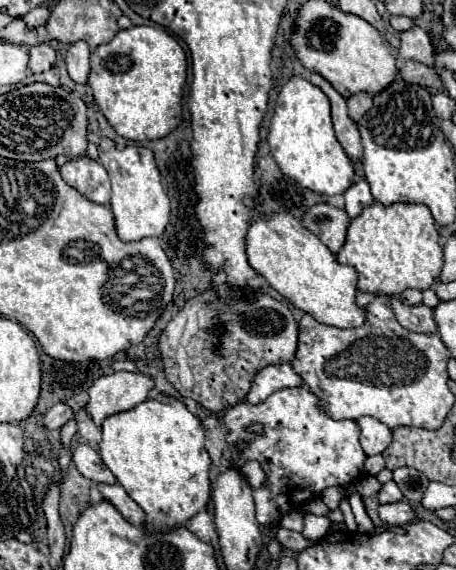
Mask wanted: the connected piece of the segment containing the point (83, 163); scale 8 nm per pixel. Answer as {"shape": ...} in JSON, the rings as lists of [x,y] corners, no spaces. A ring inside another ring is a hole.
{"shape":[[[79,157],[61,167],[63,179],[75,187],[83,197],[107,205],[111,195],[111,183],[107,171],[89,157]]]}

